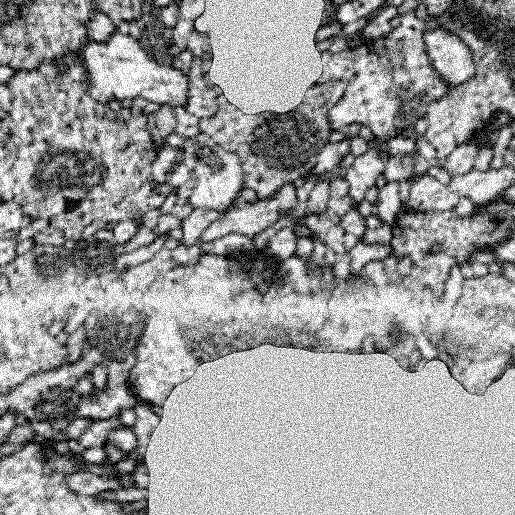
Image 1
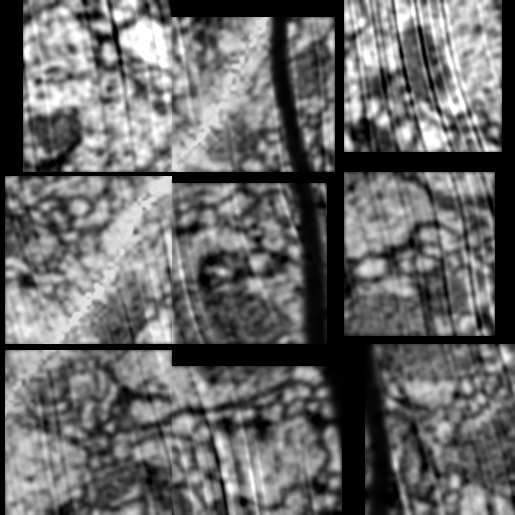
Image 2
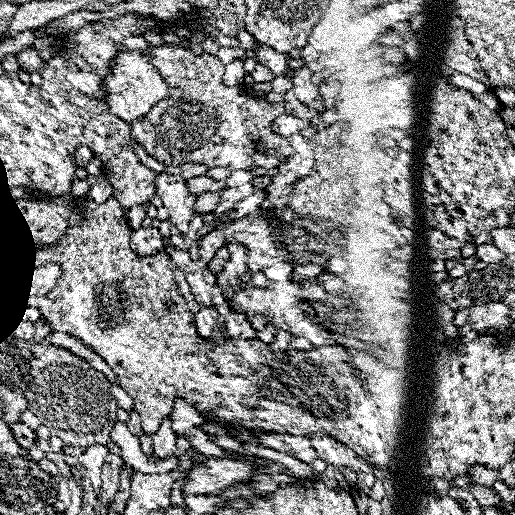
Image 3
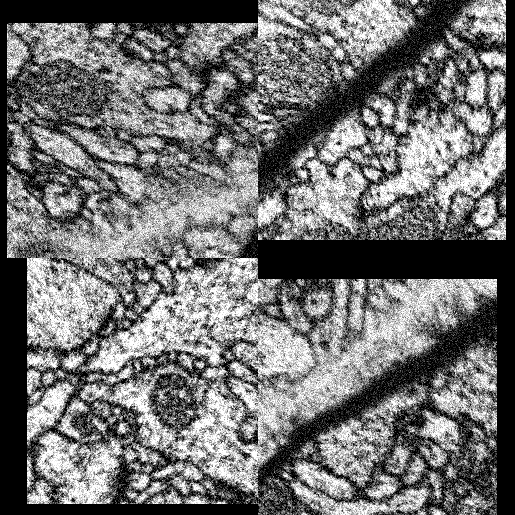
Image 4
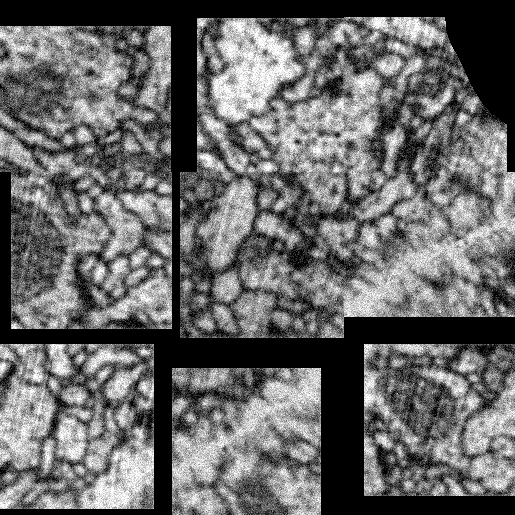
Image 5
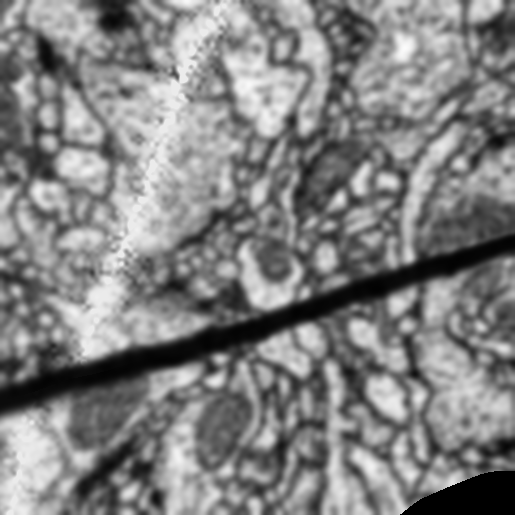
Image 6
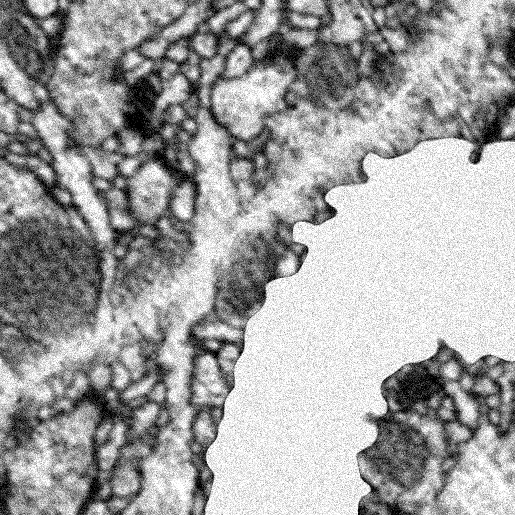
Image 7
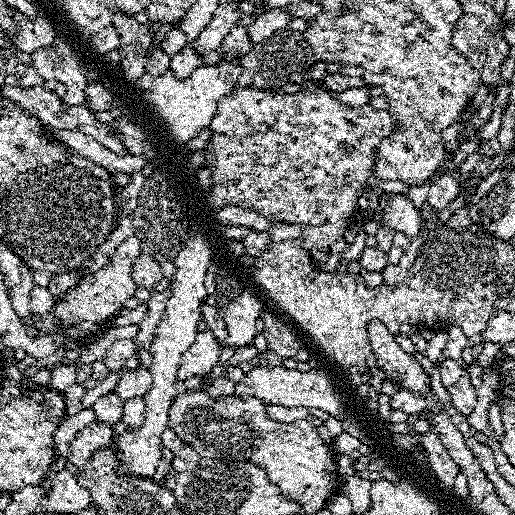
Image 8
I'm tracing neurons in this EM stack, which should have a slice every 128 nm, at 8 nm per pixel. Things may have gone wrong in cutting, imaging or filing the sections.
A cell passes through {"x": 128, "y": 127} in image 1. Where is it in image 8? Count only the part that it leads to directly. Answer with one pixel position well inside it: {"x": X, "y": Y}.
{"x": 299, "y": 155}

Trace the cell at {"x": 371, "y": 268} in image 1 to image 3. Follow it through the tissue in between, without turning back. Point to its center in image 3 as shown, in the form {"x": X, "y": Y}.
{"x": 208, "y": 318}

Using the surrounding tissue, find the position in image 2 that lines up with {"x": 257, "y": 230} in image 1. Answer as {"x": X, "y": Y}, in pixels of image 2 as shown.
{"x": 183, "y": 210}

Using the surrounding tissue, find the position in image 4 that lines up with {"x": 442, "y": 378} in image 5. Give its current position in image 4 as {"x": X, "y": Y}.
{"x": 179, "y": 365}

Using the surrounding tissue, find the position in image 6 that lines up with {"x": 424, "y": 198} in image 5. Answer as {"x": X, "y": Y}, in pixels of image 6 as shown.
{"x": 42, "y": 229}

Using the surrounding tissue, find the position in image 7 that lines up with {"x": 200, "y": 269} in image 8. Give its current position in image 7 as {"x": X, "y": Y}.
{"x": 198, "y": 303}

